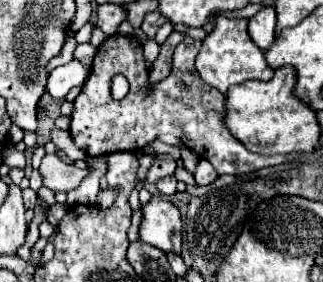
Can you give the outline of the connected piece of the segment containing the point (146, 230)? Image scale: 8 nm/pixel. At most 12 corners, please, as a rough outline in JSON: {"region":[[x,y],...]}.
{"region":[[161,196],[141,206],[139,238],[181,254],[181,214]]}

